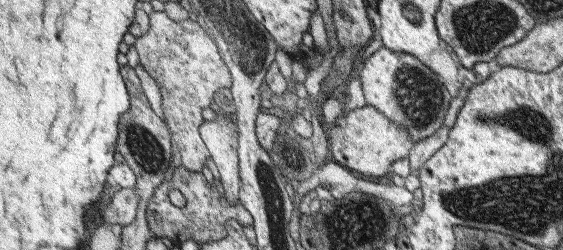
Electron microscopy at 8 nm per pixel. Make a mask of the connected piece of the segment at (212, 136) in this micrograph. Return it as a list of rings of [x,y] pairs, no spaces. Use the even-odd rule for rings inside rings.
[[[220,114],[201,127],[203,138],[218,165],[227,199],[233,204],[241,202],[243,177],[240,158],[240,122],[235,114]]]

